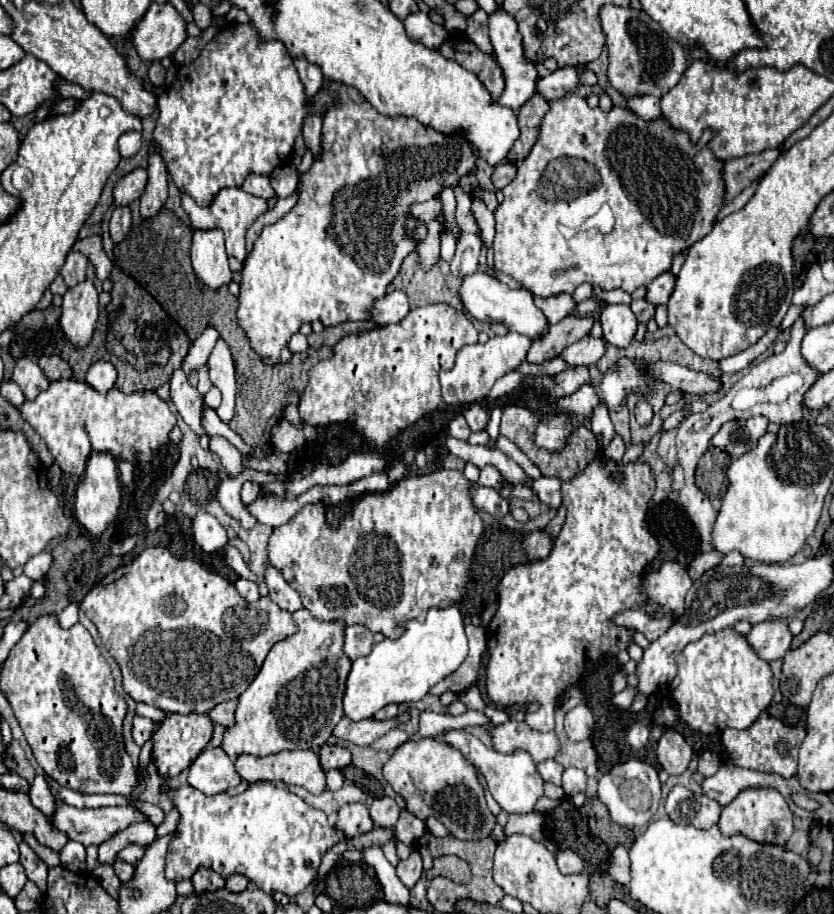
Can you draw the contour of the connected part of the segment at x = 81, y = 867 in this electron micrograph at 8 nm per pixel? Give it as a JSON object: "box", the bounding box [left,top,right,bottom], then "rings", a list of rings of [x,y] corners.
{"box":[59,841,85,873],"rings":[[[67,841],[67,845],[59,851],[61,855],[61,865],[71,869],[73,873],[83,873],[85,871],[85,847],[79,845],[77,841]]]}

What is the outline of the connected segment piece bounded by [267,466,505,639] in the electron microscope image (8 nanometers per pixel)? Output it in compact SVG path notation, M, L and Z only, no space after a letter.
M486 466L481 469L481 473L477 483L469 481L461 471L451 471L451 469L441 469L441 471L433 471L429 475L419 475L419 477L405 477L401 479L399 483L395 483L391 489L383 491L383 493L367 493L363 495L353 511L341 521L341 525L337 529L331 529L325 521L325 509L323 505L305 505L303 509L299 509L299 513L289 519L285 525L273 529L271 537L269 537L269 543L267 543L267 555L269 555L269 563L281 571L281 575L285 577L285 581L301 595L301 601L303 601L303 607L311 611L311 615L319 621L343 621L347 627L349 625L363 625L367 627L369 631L377 633L381 631L385 637L389 639L397 639L401 637L403 633L403 625L407 621L423 621L423 617L427 615L429 609L437 607L437 609L445 609L445 607L451 607L451 605L457 605L461 601L461 593L463 593L463 587L467 583L467 573L469 573L469 567L471 567L471 559L473 559L473 551L475 551L475 545L477 545L477 539L481 537L483 533L483 519L479 515L479 509L475 507L473 503L473 497L471 497L471 491L473 489L479 489L479 487L492 487L499 490L503 487L505 480L499 471L493 466Z

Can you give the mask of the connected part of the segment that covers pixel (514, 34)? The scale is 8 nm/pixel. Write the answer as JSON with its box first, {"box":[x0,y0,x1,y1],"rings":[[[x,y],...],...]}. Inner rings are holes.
{"box":[489,5,537,111],"rings":[[[497,5],[497,9],[489,15],[489,37],[491,37],[491,45],[493,45],[493,51],[497,55],[497,61],[503,69],[503,75],[505,75],[505,91],[503,95],[499,97],[499,105],[503,107],[509,107],[513,111],[517,111],[523,103],[527,103],[533,95],[533,89],[535,89],[535,81],[537,81],[537,69],[535,65],[531,65],[529,61],[523,59],[523,41],[519,37],[519,31],[517,31],[517,25],[515,25],[515,19],[503,9],[503,5]]]}

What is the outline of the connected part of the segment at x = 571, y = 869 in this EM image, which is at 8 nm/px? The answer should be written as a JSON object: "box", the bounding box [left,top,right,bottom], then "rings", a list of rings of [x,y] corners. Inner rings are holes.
{"box":[557,849,583,875],"rings":[[[565,849],[557,855],[557,865],[559,865],[559,871],[563,875],[569,875],[569,873],[581,873],[583,871],[583,859],[573,853],[571,849]]]}

